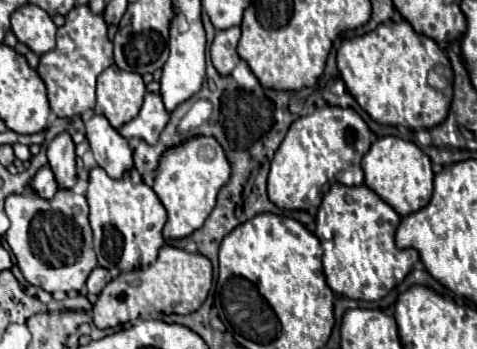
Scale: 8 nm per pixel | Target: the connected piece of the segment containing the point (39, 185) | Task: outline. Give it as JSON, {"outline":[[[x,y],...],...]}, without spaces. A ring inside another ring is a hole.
{"outline":[[[49,166],[41,168],[41,170],[35,174],[35,178],[31,180],[31,188],[33,188],[33,192],[35,192],[37,196],[41,196],[43,200],[51,200],[51,198],[55,196],[55,192],[57,192],[57,182],[53,180],[53,172],[51,172]]]}

